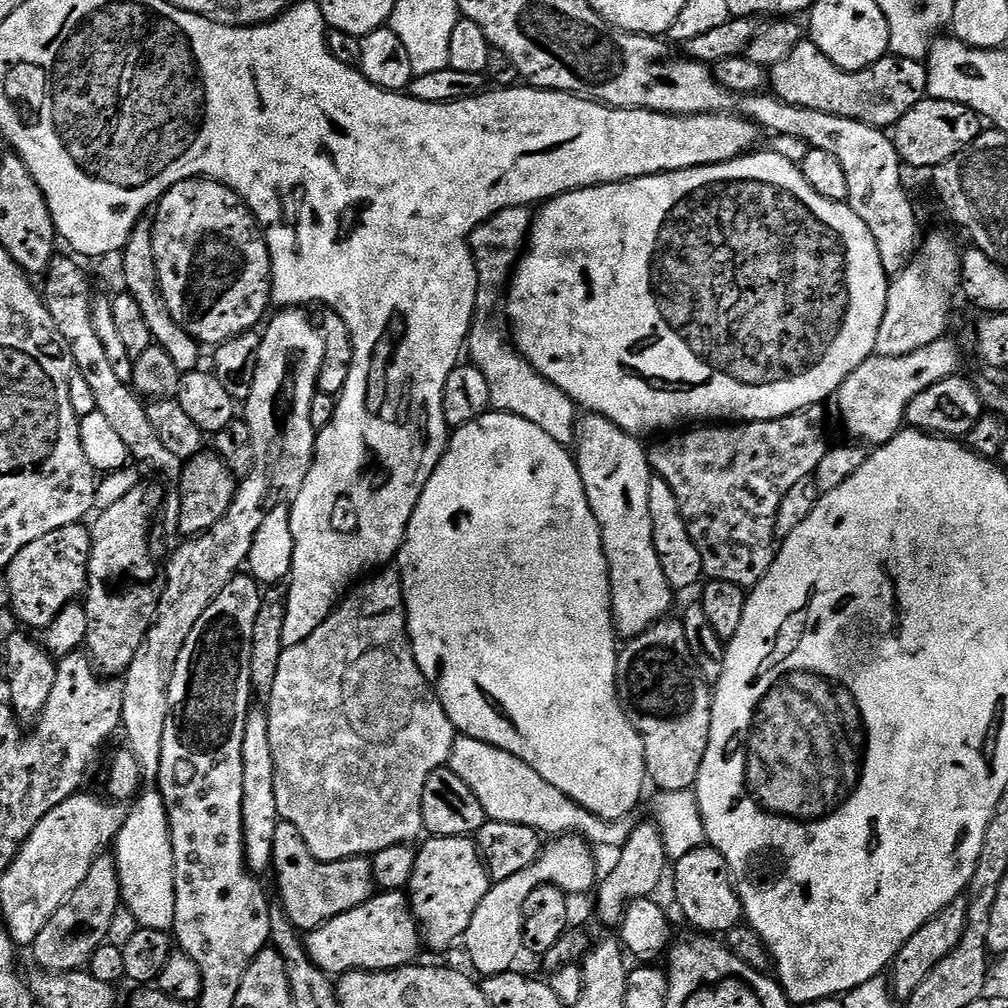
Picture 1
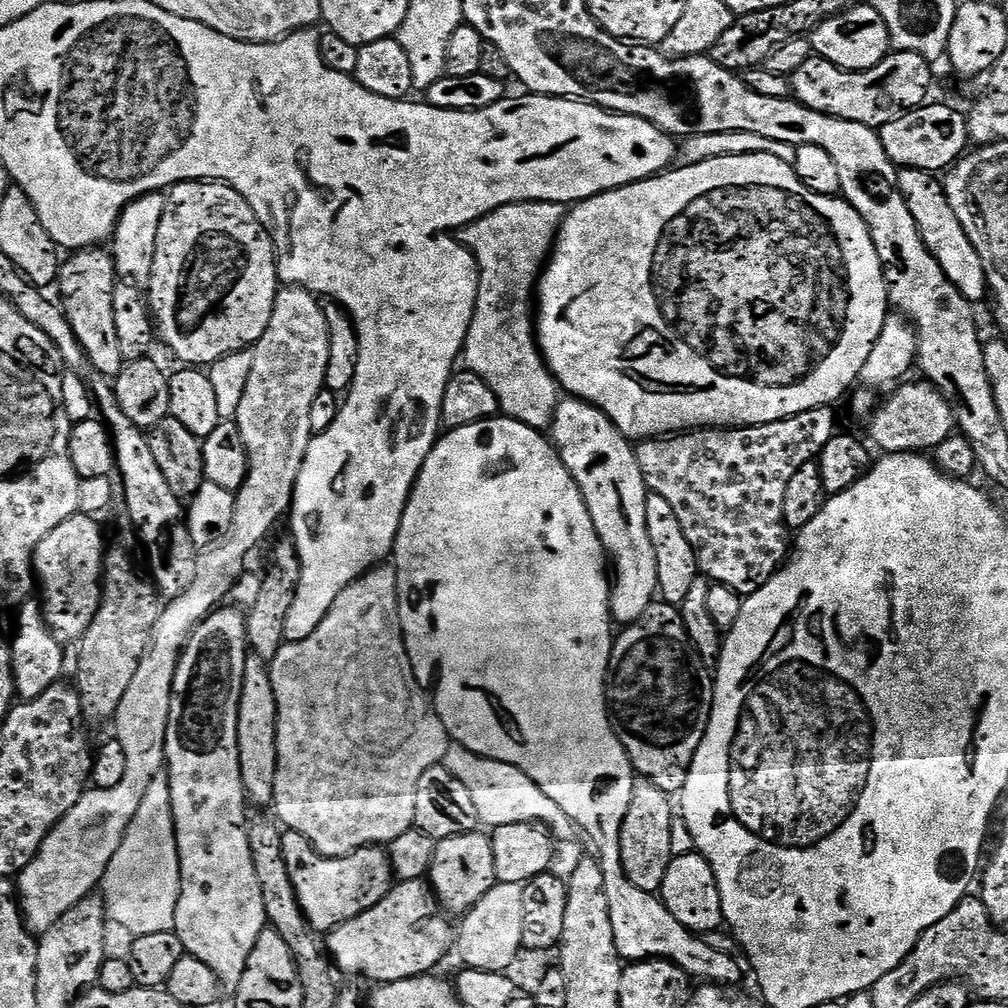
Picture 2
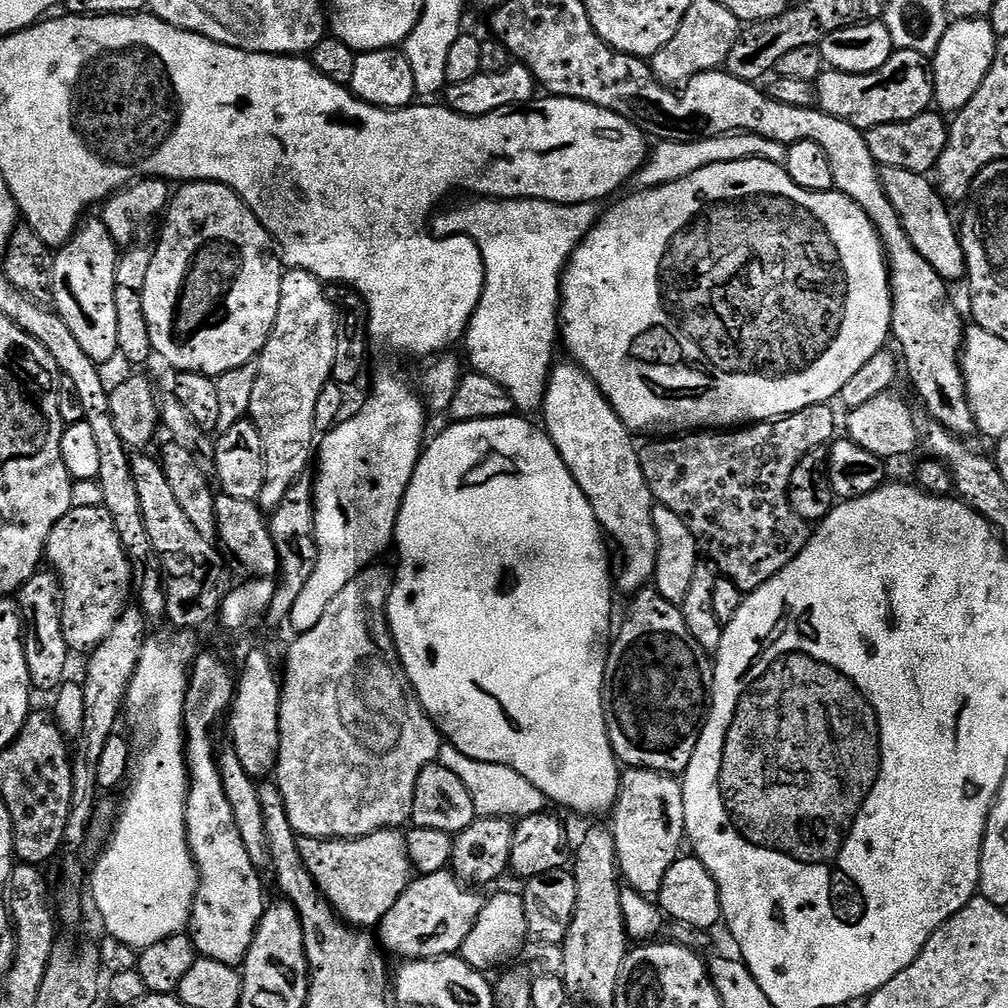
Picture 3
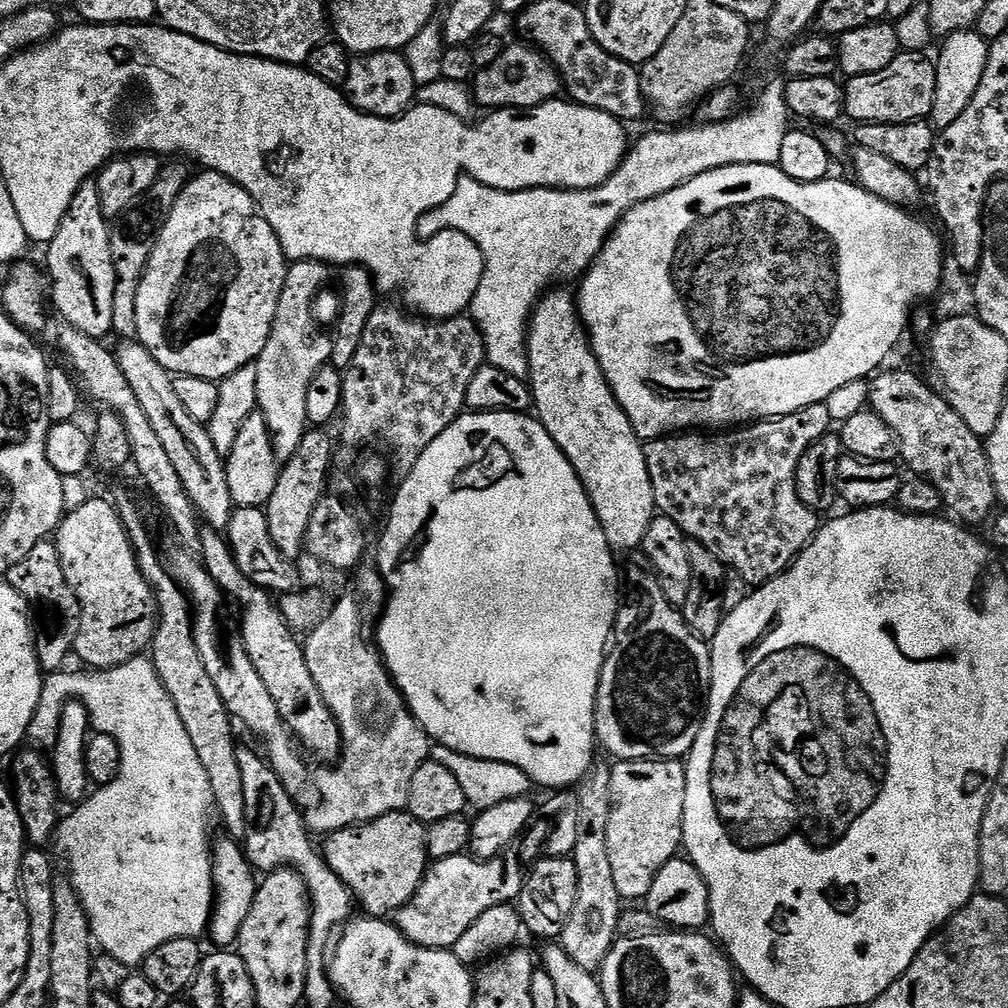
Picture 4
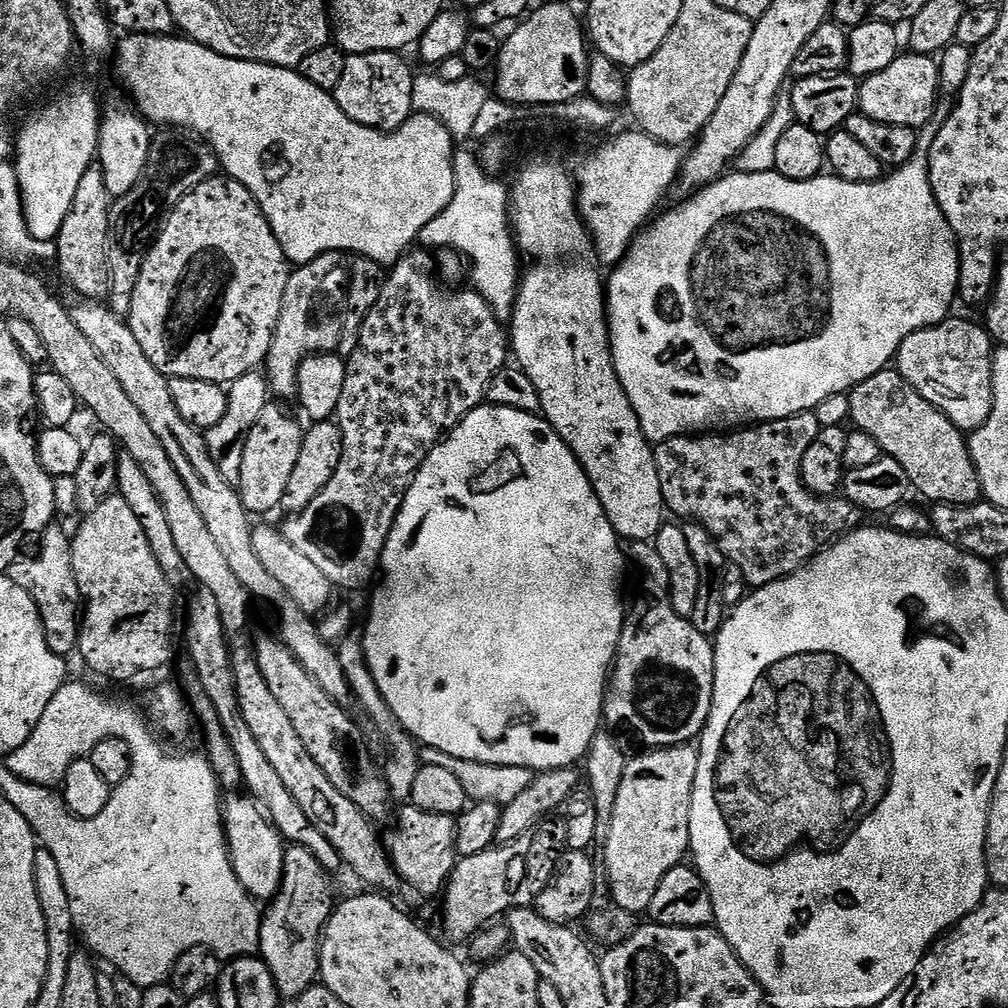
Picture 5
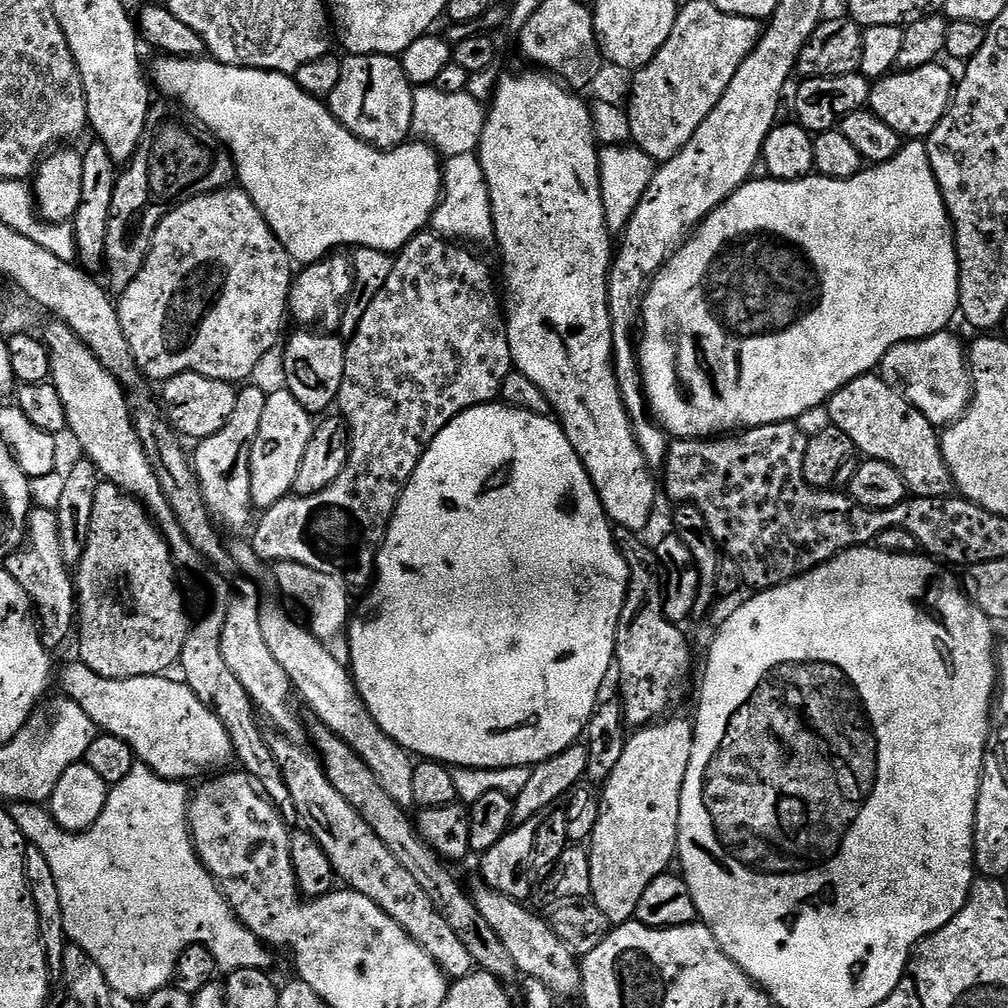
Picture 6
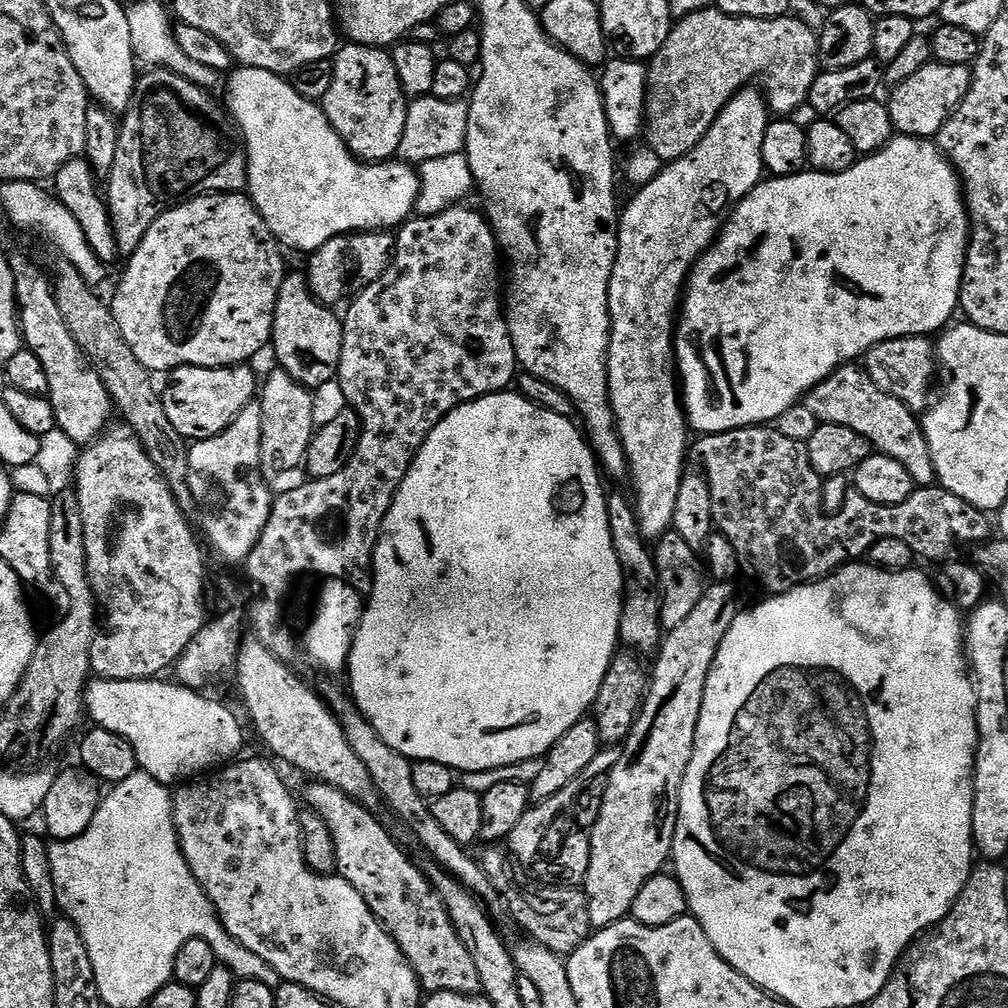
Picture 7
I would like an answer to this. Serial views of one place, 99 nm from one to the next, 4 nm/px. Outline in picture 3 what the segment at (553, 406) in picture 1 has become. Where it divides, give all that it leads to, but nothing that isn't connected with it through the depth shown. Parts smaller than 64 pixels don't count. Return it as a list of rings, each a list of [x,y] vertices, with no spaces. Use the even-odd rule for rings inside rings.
[[[476,198],[473,204],[464,204],[461,208],[452,208],[449,212],[437,211],[430,220],[430,232],[436,238],[467,238],[476,243],[475,251],[480,251],[479,259],[484,265],[484,289],[482,298],[474,310],[474,314],[468,323],[468,331],[464,334],[462,347],[468,351],[468,360],[471,371],[478,374],[486,374],[486,378],[491,378],[493,382],[498,382],[506,394],[510,394],[512,407],[517,413],[532,414],[528,412],[539,413],[544,406],[544,394],[548,389],[548,374],[554,366],[552,360],[552,351],[558,348],[558,313],[560,310],[560,277],[564,275],[564,269],[568,267],[568,261],[571,260],[574,250],[584,240],[584,235],[595,226],[600,219],[602,212],[595,203],[590,204],[551,204],[549,200],[529,200],[527,198]]]

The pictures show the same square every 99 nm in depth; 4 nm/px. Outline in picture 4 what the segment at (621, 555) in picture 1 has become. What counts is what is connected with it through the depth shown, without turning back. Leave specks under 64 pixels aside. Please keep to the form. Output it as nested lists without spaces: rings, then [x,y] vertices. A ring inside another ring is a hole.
[[[552,292],[541,299],[536,306],[536,311],[532,313],[532,319],[528,321],[528,376],[530,377],[530,387],[532,390],[532,403],[534,405],[535,415],[540,421],[540,425],[550,434],[550,438],[554,438],[554,442],[562,450],[562,454],[566,454],[566,458],[574,466],[574,470],[578,474],[578,478],[584,484],[584,489],[588,492],[588,497],[592,503],[592,508],[596,512],[598,522],[602,526],[602,530],[606,534],[608,544],[617,553],[628,552],[631,548],[639,549],[643,545],[646,538],[646,530],[650,530],[650,522],[653,516],[657,515],[656,499],[654,498],[654,490],[650,482],[650,474],[646,466],[646,454],[644,453],[644,444],[636,431],[632,428],[630,418],[622,410],[622,406],[617,402],[616,395],[612,393],[612,388],[606,382],[606,378],[602,374],[602,366],[598,362],[598,358],[592,349],[591,339],[580,319],[577,301],[568,292]]]

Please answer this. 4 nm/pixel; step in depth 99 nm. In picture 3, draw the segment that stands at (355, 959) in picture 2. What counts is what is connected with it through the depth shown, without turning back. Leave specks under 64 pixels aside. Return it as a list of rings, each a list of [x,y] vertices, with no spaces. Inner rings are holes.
[[[448,870],[417,875],[402,898],[398,898],[398,902],[394,902],[394,906],[390,906],[388,913],[380,920],[378,940],[383,951],[393,952],[400,956],[401,961],[433,960],[459,953],[466,942],[466,934],[470,934],[484,905],[482,896],[476,892],[479,891],[463,884]]]

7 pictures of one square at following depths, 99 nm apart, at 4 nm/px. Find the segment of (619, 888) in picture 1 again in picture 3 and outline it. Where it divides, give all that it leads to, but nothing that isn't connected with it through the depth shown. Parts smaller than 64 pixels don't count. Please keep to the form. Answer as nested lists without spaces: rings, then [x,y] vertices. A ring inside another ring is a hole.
[[[628,768],[627,771],[621,775],[620,793],[616,795],[616,807],[612,809],[610,819],[612,819],[612,821],[610,821],[612,837],[616,843],[616,863],[623,883],[627,885],[627,887],[634,889],[635,892],[640,893],[641,896],[647,896],[649,898],[655,897],[662,886],[662,878],[666,878],[666,870],[681,855],[682,849],[680,849],[680,843],[683,845],[686,840],[686,833],[684,830],[684,790],[681,781],[672,774],[651,772],[645,768]]]

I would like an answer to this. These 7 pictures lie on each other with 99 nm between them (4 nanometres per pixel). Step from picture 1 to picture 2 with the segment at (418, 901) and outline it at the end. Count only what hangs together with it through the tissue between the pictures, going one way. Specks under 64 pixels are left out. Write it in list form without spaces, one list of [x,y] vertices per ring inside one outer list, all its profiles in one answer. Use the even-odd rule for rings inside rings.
[[[477,830],[464,832],[454,838],[438,840],[434,850],[434,862],[430,866],[427,879],[430,881],[432,890],[439,898],[440,907],[444,909],[445,913],[456,918],[463,917],[464,913],[470,911],[475,904],[482,902],[484,895],[498,882],[494,870],[491,835]]]

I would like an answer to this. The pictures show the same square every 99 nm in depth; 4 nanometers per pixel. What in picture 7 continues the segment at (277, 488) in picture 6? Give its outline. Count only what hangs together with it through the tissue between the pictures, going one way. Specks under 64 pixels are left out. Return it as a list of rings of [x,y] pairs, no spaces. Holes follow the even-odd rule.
[[[282,370],[270,374],[263,381],[262,399],[259,403],[262,406],[265,430],[260,465],[265,480],[275,482],[283,472],[292,472],[303,465],[314,431],[312,415],[315,414],[316,408],[312,405],[312,396],[313,393],[309,389],[292,380],[290,374]]]

